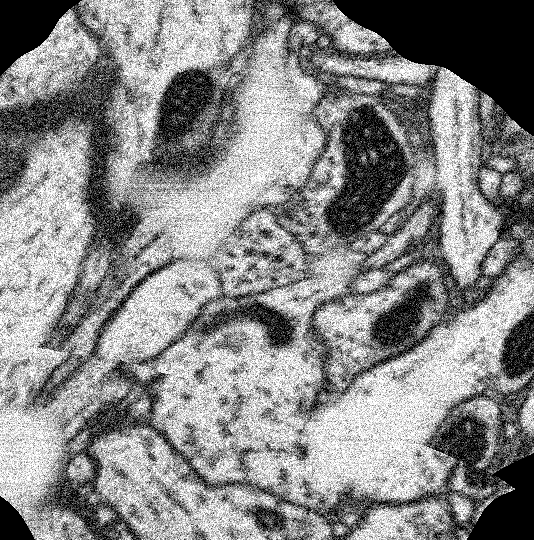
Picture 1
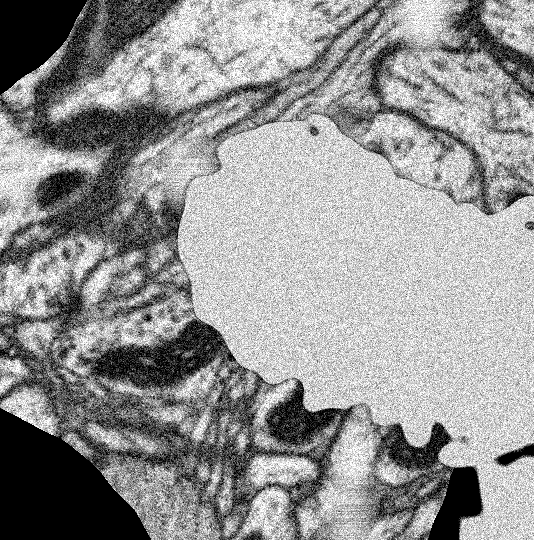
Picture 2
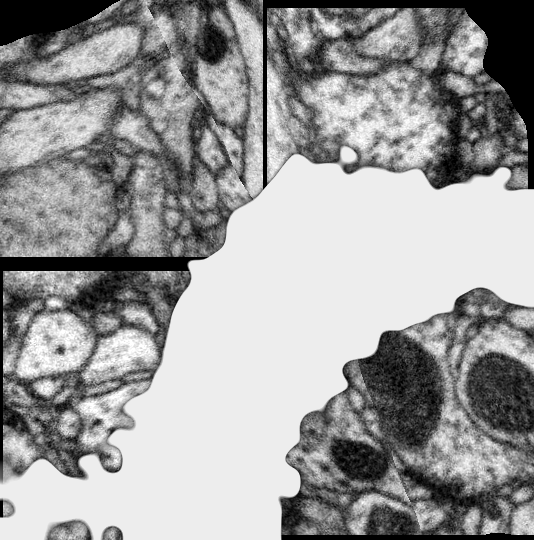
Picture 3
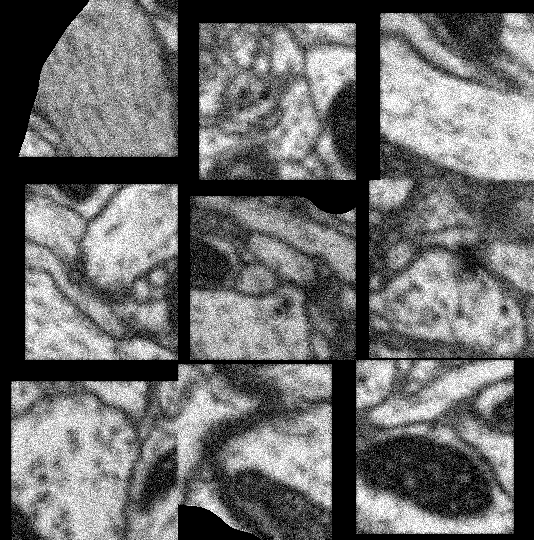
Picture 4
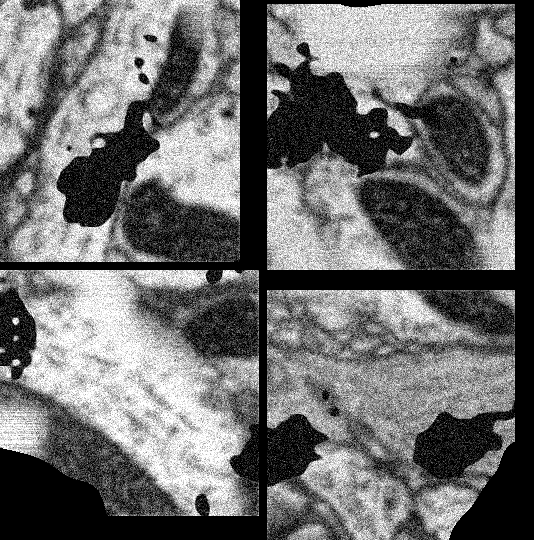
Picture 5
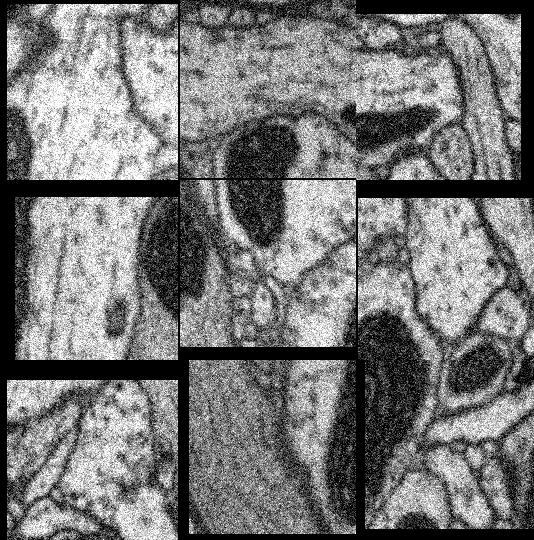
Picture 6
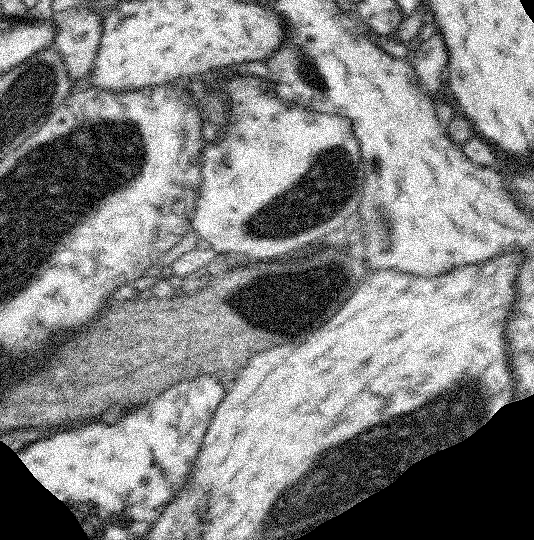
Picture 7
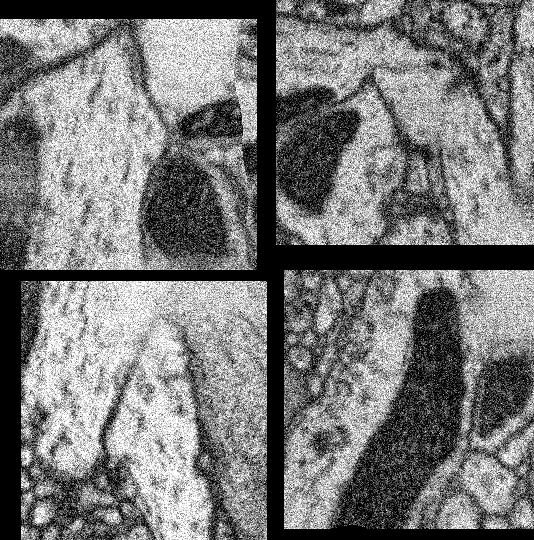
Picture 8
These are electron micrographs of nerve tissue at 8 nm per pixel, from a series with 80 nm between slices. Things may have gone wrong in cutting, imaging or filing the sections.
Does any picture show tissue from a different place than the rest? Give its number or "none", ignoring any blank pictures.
3

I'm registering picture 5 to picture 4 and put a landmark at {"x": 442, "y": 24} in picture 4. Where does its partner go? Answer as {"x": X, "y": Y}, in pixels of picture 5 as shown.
{"x": 227, "y": 353}

